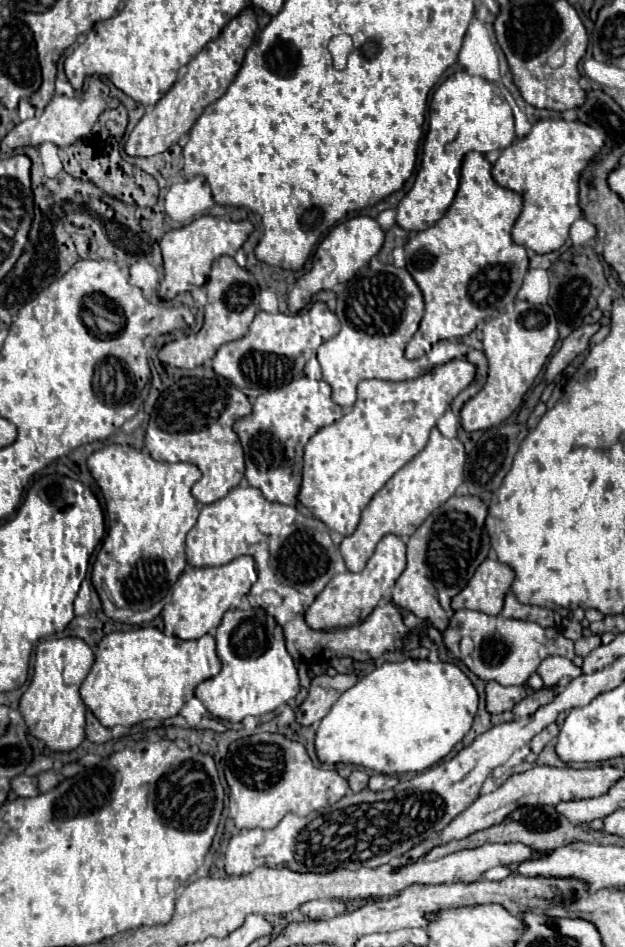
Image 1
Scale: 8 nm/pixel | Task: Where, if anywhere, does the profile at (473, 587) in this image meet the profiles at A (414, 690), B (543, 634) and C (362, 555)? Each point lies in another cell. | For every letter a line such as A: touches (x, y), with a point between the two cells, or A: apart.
A: apart
B: touches (477, 610)
C: apart

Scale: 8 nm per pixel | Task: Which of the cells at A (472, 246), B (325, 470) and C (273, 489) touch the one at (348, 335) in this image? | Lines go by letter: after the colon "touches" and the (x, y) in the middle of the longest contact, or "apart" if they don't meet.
A: touches (421, 320)
B: touches (421, 375)
C: touches (331, 392)

